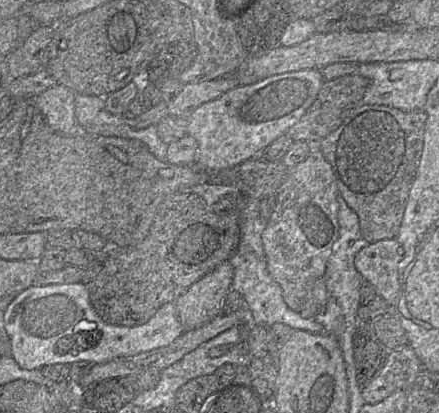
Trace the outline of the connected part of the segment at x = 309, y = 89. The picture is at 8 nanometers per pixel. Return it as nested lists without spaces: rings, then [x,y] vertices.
[[[301,70],[298,72],[289,72],[271,76],[253,84],[237,86],[236,88],[227,91],[217,99],[211,100],[197,107],[195,110],[193,110],[188,118],[187,128],[187,134],[192,136],[198,145],[196,163],[198,163],[200,166],[203,166],[205,169],[222,170],[238,165],[253,157],[258,157],[267,146],[269,146],[280,136],[285,135],[289,128],[300,121],[307,109],[316,99],[323,82],[324,79],[320,70]]]

